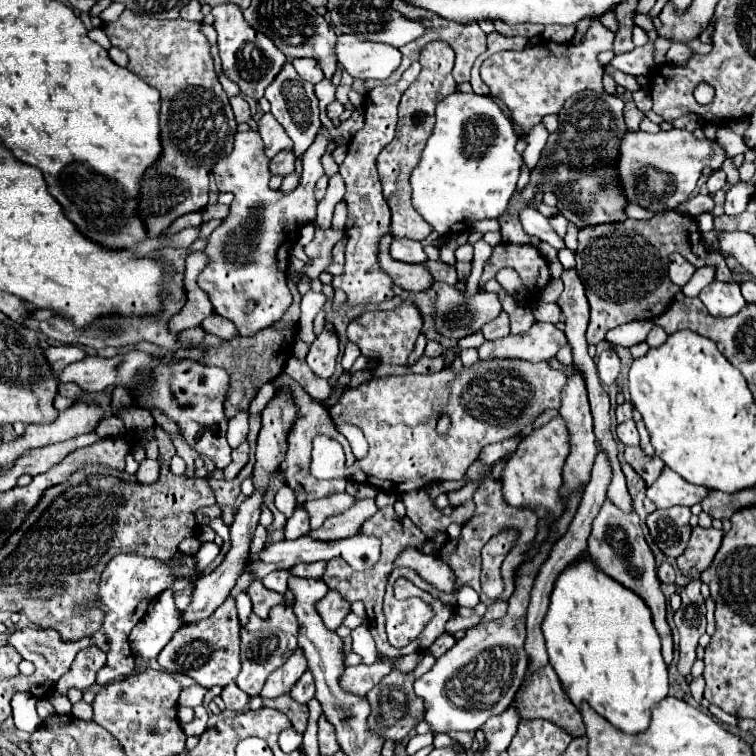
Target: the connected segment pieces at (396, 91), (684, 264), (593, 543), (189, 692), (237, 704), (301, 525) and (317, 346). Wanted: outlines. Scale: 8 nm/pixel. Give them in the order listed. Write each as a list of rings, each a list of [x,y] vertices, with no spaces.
[[[414,62],[404,74],[402,80],[394,86],[376,86],[372,92],[368,92],[364,102],[364,128],[358,130],[352,138],[354,142],[348,144],[346,160],[340,164],[340,174],[346,182],[346,204],[348,204],[348,222],[346,222],[346,266],[344,276],[334,276],[332,288],[344,290],[348,296],[348,306],[362,306],[362,304],[380,304],[388,298],[392,298],[392,280],[388,274],[378,266],[378,240],[382,234],[390,232],[390,208],[382,196],[382,184],[376,172],[376,160],[378,154],[392,142],[394,128],[396,128],[396,108],[400,102],[400,96],[406,92],[406,88],[418,78],[420,62]]]
[[[672,254],[670,256],[670,278],[674,280],[674,284],[678,286],[684,286],[692,274],[696,272],[696,268],[692,264],[688,264],[688,260],[684,260],[680,254]]]
[[[608,498],[602,504],[594,524],[592,524],[592,534],[588,538],[590,542],[590,550],[588,554],[592,556],[592,560],[596,560],[596,564],[614,580],[618,580],[620,584],[624,584],[626,588],[630,588],[632,592],[636,592],[650,608],[652,612],[652,620],[654,626],[662,638],[662,656],[666,660],[666,664],[672,662],[672,634],[666,622],[666,600],[664,594],[660,590],[660,580],[656,576],[656,562],[654,562],[654,554],[648,548],[642,528],[640,528],[640,516],[636,510],[632,512],[620,512],[620,508],[616,508]]]
[[[192,684],[188,688],[184,688],[180,692],[180,698],[178,698],[178,706],[190,706],[190,708],[196,708],[202,704],[202,698],[204,694],[208,692],[207,688],[198,686],[198,684]]]
[[[234,682],[228,684],[228,686],[224,686],[224,690],[222,690],[220,696],[222,696],[222,700],[224,700],[224,704],[226,704],[228,710],[242,712],[248,706],[248,694],[242,692]]]
[[[296,510],[284,526],[284,536],[286,536],[286,540],[296,540],[300,536],[306,536],[308,530],[310,530],[308,514],[304,510]]]
[[[324,330],[316,336],[316,340],[310,344],[310,352],[306,356],[308,366],[314,370],[316,376],[330,378],[334,374],[334,364],[338,358],[338,332],[336,330]]]

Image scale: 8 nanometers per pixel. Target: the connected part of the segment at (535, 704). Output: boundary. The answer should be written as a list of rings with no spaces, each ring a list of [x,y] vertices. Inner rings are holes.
[[[548,664],[540,668],[520,690],[520,716],[544,718],[566,728],[574,736],[584,734],[584,722],[578,708],[568,700],[562,690],[560,678]]]

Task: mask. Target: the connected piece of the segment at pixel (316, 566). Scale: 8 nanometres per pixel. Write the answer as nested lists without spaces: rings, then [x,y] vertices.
[[[312,562],[312,564],[296,564],[292,572],[302,578],[322,578],[326,570],[326,562]]]

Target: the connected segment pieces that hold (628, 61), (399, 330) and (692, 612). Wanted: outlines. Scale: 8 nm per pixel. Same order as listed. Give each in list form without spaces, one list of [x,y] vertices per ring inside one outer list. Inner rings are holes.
[[[654,42],[644,44],[642,48],[634,48],[628,54],[620,54],[612,58],[612,64],[628,74],[648,74],[654,70]]]
[[[402,300],[394,310],[374,310],[360,314],[347,328],[347,337],[357,344],[361,353],[370,360],[380,363],[404,365],[414,350],[414,342],[422,330],[422,314],[412,300]]]
[[[692,578],[682,590],[682,606],[674,612],[674,624],[680,632],[680,660],[678,672],[688,678],[690,668],[696,660],[698,638],[706,634],[706,608],[704,598],[700,596],[700,580]]]

